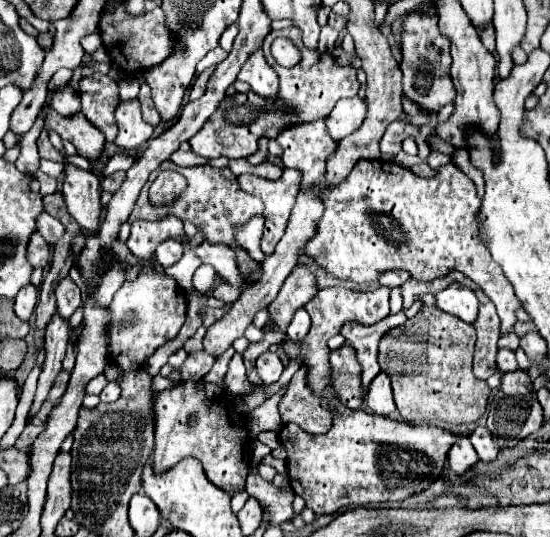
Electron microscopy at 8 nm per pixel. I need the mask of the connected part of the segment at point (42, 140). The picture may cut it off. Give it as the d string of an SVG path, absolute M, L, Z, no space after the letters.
M43 130L41 132L41 136L39 136L39 142L37 142L37 146L39 146L39 154L41 154L41 158L47 158L47 160L53 160L53 162L61 162L61 164L65 164L67 160L65 160L65 156L49 142L49 136L47 136L47 132Z

